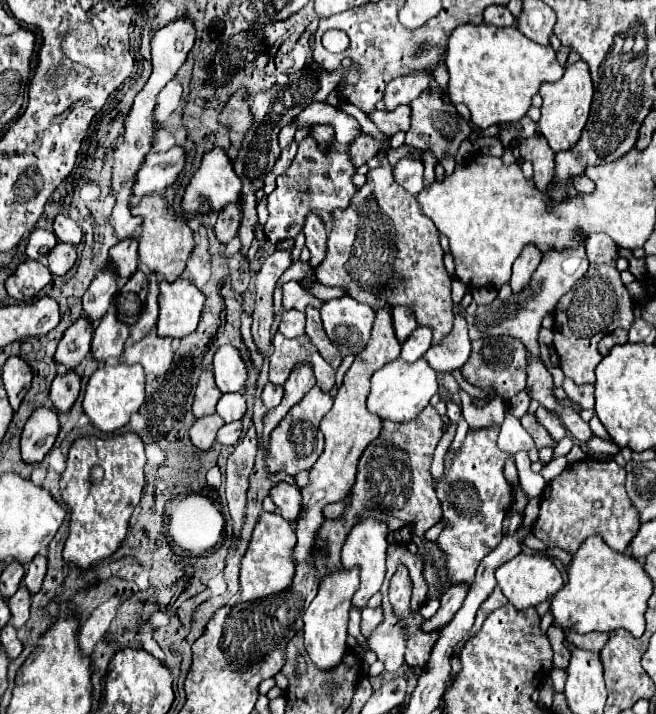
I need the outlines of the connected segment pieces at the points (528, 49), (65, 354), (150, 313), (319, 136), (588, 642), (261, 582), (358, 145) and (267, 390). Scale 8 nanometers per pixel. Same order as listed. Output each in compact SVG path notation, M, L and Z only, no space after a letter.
M464 24L458 26L448 38L448 58L446 66L450 72L448 96L452 104L466 104L470 110L470 120L478 128L488 128L492 124L508 124L518 122L530 108L530 100L538 94L542 82L556 82L562 78L564 68L558 64L556 54L550 46L540 46L528 40L516 26L496 28L488 24Z
M82 316L64 332L58 350L54 354L56 364L64 366L66 370L78 370L82 360L90 352L90 340L92 340L92 322Z
M150 274L150 290L148 290L148 298L146 298L146 308L142 312L142 316L138 318L138 322L130 328L130 340L138 342L142 340L156 324L158 318L158 282L156 282L156 274Z
M316 124L310 128L310 136L320 144L320 148L324 152L328 152L328 148L332 146L334 142L334 130L330 126L322 126L322 124Z
M564 632L566 641L573 643L576 647L585 648L592 652L600 652L607 642L608 634L591 632L587 635L579 635L575 632Z
M262 512L252 538L250 546L242 558L242 570L240 570L240 598L238 602L248 602L256 598L270 596L274 592L280 592L290 586L294 576L294 560L292 560L292 548L296 544L296 534L292 530L292 524L284 520L278 512Z
M360 134L350 146L348 146L348 156L352 156L352 164L362 166L366 164L372 156L376 156L376 152L384 150L384 146L380 142L376 142L372 136L368 134Z
M266 384L264 386L264 390L262 390L262 402L264 402L264 406L270 410L270 408L274 408L274 406L278 406L280 404L280 400L282 400L282 394L284 394L284 390L282 390L282 386L274 386L274 384Z

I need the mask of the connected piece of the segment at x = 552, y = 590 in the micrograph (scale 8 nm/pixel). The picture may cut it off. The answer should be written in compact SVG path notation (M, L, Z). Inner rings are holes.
M520 554L520 556L514 556L510 562L502 564L498 570L496 570L496 580L498 580L498 586L502 588L504 596L518 608L518 610L526 610L530 606L538 606L540 602L552 598L562 586L564 586L564 580L562 580L562 574L560 570L554 566L554 562L546 556L532 556L532 554Z

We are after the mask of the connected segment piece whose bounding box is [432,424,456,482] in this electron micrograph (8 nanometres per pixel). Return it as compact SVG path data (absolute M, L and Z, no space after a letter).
M450 424L448 430L444 432L442 440L438 442L438 448L434 452L434 462L432 462L432 476L436 482L440 482L440 476L442 476L442 470L444 470L444 456L446 456L446 450L454 438L454 432L456 432L456 424Z

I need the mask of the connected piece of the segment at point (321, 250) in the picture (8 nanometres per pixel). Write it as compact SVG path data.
M312 214L308 216L306 224L304 224L304 234L306 234L306 246L312 254L310 264L312 268L316 268L326 254L326 224L324 220L320 220L320 216Z

